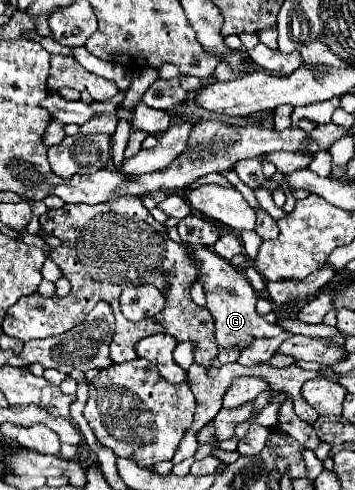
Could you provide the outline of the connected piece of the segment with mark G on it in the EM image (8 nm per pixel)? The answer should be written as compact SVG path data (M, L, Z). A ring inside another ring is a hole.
M187 245L187 247L191 247L191 253L195 253L195 259L199 261L199 269L203 269L203 277L199 277L199 281L207 289L207 309L211 311L215 321L215 337L219 347L245 349L255 337L275 337L285 331L277 323L269 325L265 319L257 315L255 311L257 293L253 291L253 287L249 285L247 277L241 271L233 269L227 259L219 257L215 251L207 247L201 247L201 245ZM229 289L233 293L229 293Z

